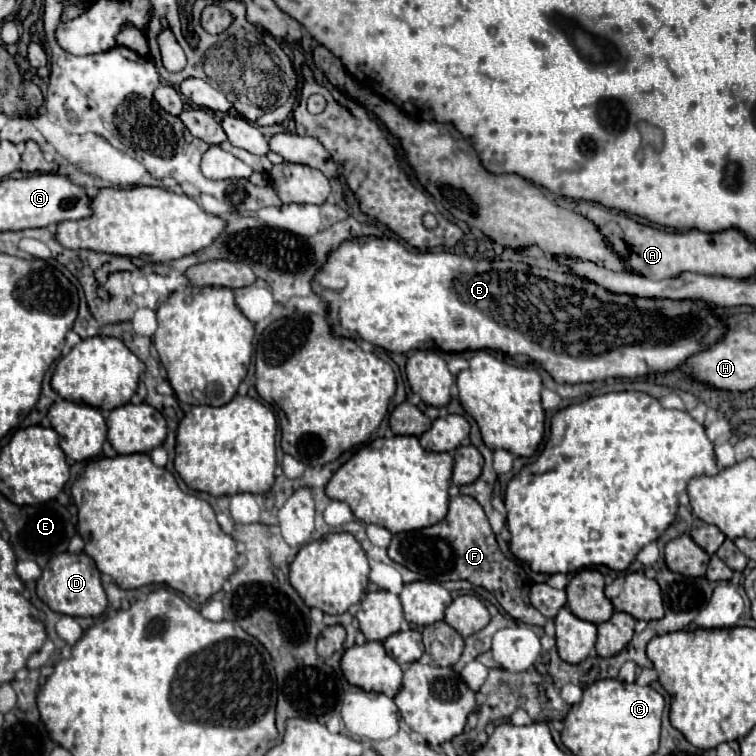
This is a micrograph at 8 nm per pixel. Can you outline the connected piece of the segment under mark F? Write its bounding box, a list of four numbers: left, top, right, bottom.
[387,496,547,626]

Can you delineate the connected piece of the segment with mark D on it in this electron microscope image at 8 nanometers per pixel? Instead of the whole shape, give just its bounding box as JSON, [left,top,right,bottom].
[37,552,107,616]

